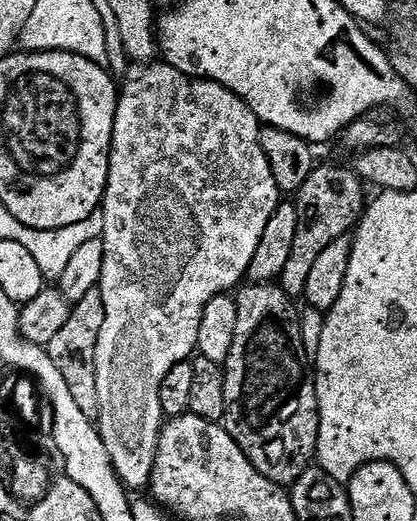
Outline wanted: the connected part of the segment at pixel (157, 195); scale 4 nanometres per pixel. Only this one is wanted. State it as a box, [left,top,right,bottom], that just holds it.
[95,62,281,490]

